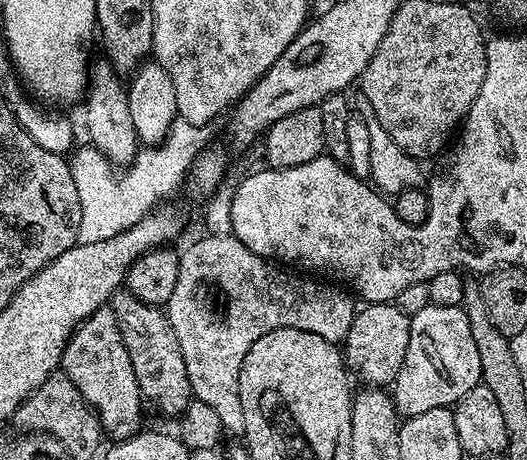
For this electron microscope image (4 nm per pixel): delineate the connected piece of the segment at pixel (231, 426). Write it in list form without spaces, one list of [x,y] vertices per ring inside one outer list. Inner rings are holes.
[[[233,235],[206,236],[180,252],[177,282],[166,303],[165,312],[170,319],[170,325],[177,331],[178,341],[182,344],[182,357],[185,359],[194,400],[209,403],[228,434],[242,435],[245,431],[245,411],[241,411],[239,376],[241,363],[249,347],[253,347],[253,343],[257,343],[261,335],[281,327],[309,331],[313,335],[321,335],[321,339],[342,343],[347,339],[357,305],[342,293],[344,290],[338,284],[328,283],[323,279],[310,281],[307,278],[310,276],[300,275],[295,271],[291,271],[291,274],[282,273],[279,270],[282,268],[272,267],[264,258],[249,251]]]

